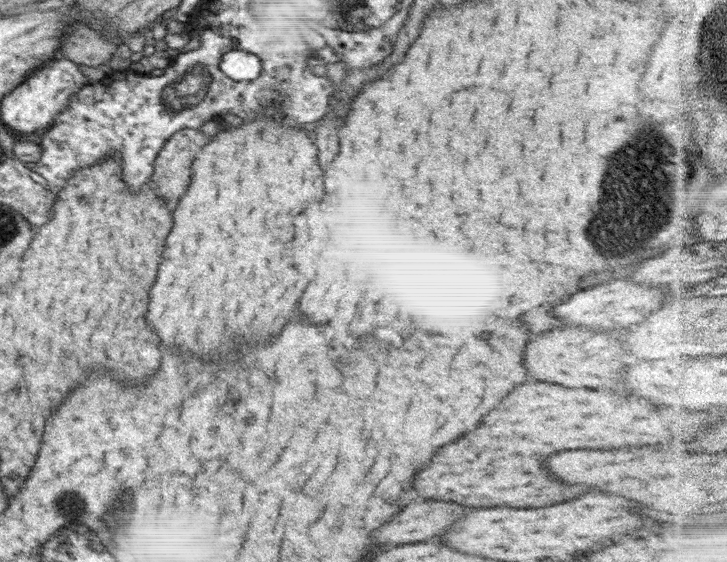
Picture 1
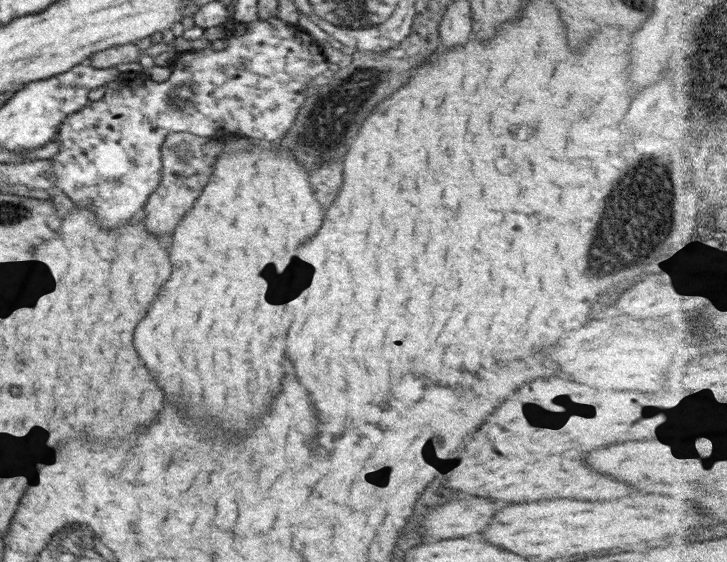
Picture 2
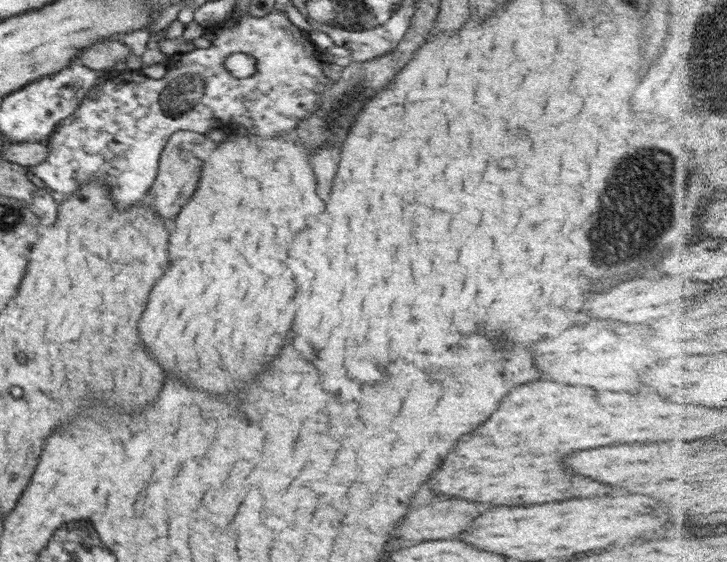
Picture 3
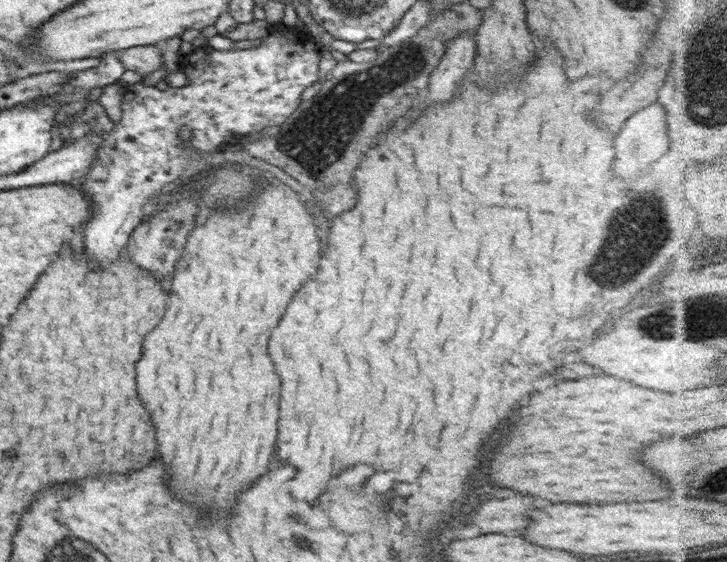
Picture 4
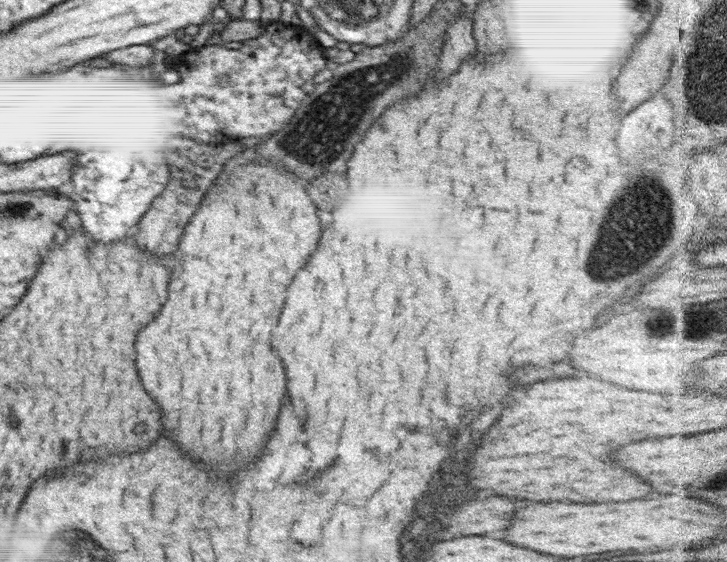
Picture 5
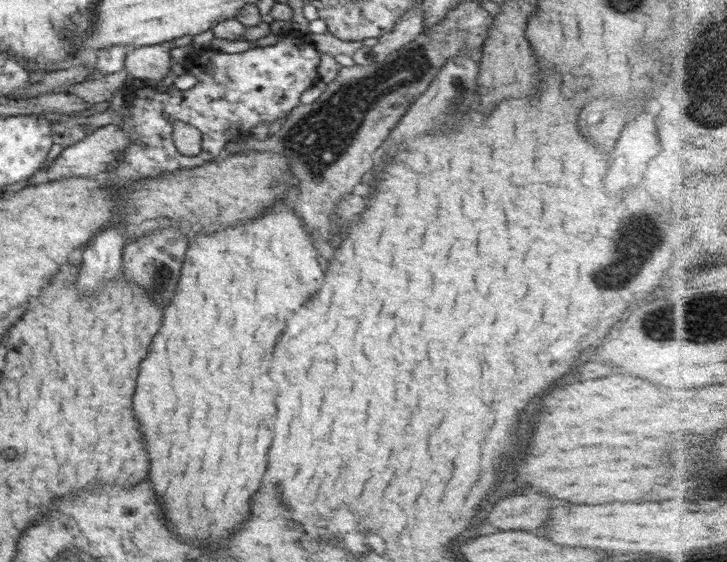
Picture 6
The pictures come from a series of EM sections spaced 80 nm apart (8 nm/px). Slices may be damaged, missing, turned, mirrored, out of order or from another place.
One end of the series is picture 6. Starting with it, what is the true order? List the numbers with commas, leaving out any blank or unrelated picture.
6, 4, 5, 2, 3, 1

